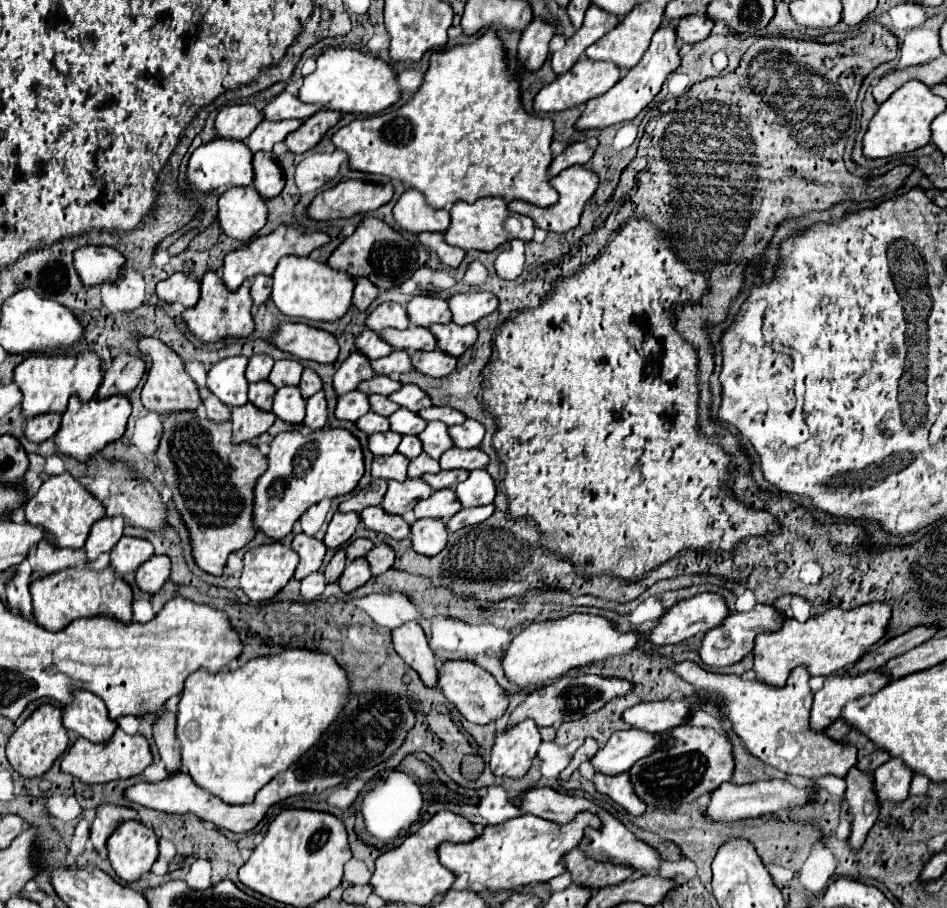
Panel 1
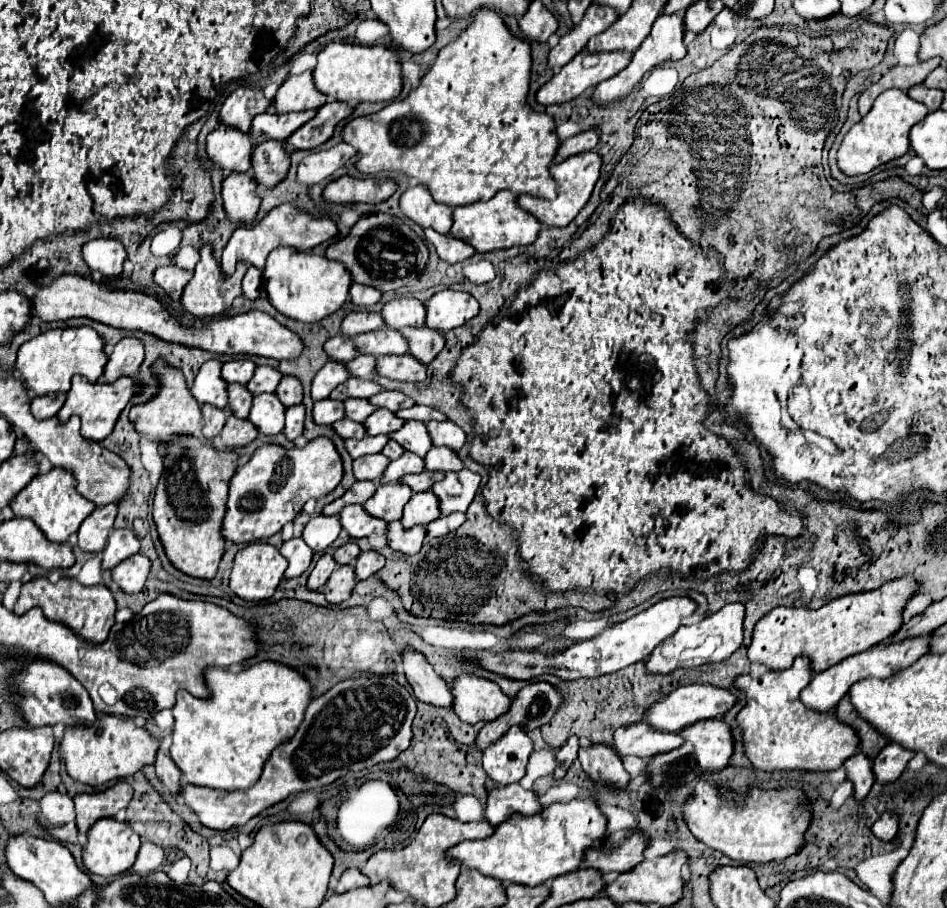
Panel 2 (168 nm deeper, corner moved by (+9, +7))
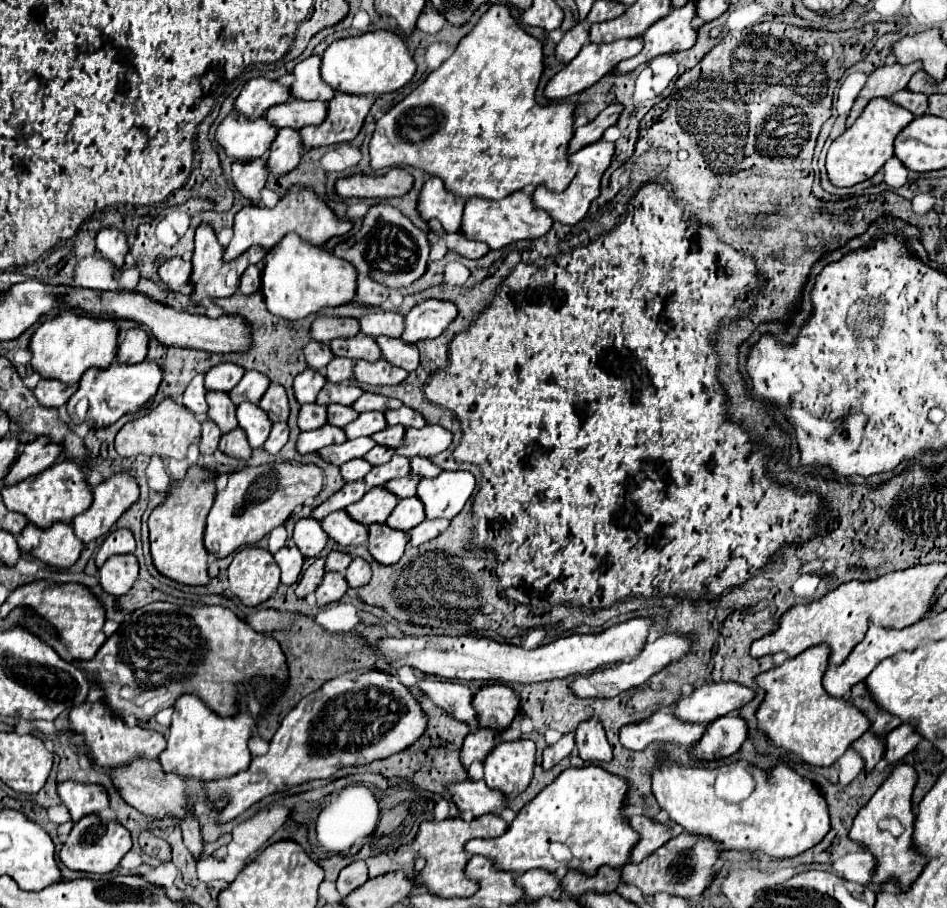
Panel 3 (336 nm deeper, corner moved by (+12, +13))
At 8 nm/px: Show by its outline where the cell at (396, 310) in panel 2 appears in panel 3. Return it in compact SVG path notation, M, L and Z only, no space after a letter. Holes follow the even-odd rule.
M372 311L360 317L360 331L372 337L388 335L400 337L404 329L404 315L400 311Z

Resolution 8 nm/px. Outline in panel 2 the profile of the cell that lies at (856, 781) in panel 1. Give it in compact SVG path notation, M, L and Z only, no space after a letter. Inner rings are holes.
M857 753L845 761L845 769L847 769L847 779L855 787L855 799L861 801L875 783L873 761L865 753Z

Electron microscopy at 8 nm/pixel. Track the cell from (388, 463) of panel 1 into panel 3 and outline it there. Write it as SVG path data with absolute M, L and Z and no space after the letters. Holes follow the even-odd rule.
M352 459L340 467L344 481L360 481L362 477L366 477L366 473L370 469L372 469L372 465L368 465L368 461L364 461L364 459Z

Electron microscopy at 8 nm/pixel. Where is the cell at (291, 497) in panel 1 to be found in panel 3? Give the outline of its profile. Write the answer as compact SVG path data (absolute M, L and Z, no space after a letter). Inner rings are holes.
M274 461L258 467L246 467L228 475L228 485L216 495L210 509L204 545L216 557L226 557L242 545L254 545L274 527L282 525L294 507L314 499L324 487L324 471L314 463Z

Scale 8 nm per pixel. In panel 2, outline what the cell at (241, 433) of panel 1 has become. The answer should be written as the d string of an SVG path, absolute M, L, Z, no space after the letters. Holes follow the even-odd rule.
M231 415L227 417L221 439L229 449L245 447L251 441L255 441L255 437L257 437L257 431L255 427L251 427L251 423L247 423L247 419L231 419Z

